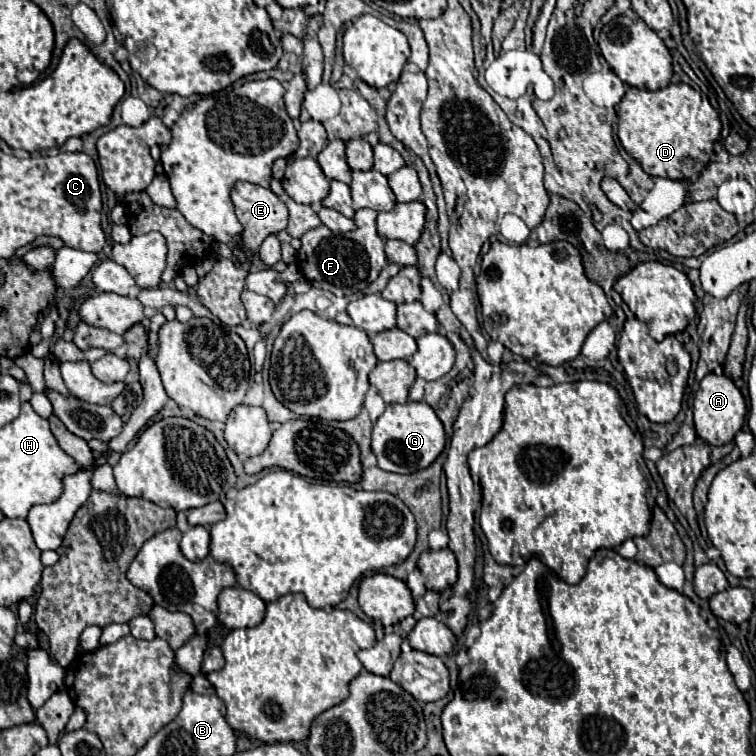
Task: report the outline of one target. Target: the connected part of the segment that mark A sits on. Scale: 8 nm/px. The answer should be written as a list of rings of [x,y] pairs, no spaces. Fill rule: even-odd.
[[[706,375],[700,381],[700,389],[694,397],[694,425],[696,435],[712,445],[726,445],[734,439],[734,435],[742,429],[746,417],[746,401],[740,389],[726,375]]]

